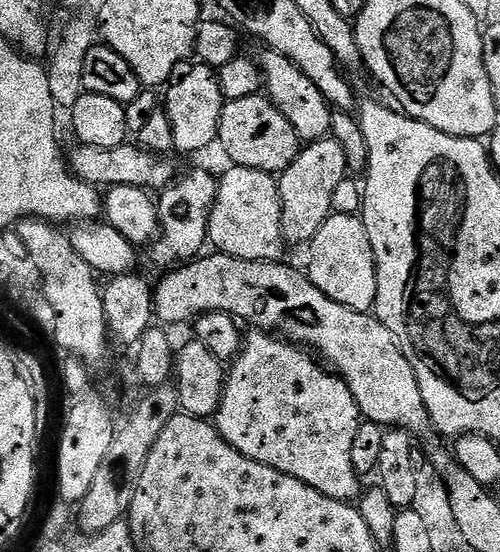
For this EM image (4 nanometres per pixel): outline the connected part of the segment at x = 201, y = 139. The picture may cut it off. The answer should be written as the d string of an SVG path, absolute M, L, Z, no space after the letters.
M199 60L181 62L164 92L162 109L168 115L170 128L174 128L174 144L179 153L196 154L219 139L225 100L217 71L203 66Z

